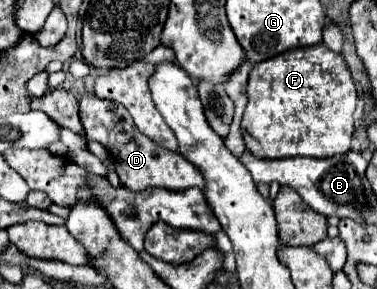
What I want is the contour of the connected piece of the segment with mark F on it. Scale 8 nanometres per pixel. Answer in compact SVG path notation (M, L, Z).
M324 44L294 48L252 66L248 106L242 118L246 148L258 158L346 154L354 134L358 92L344 58Z

